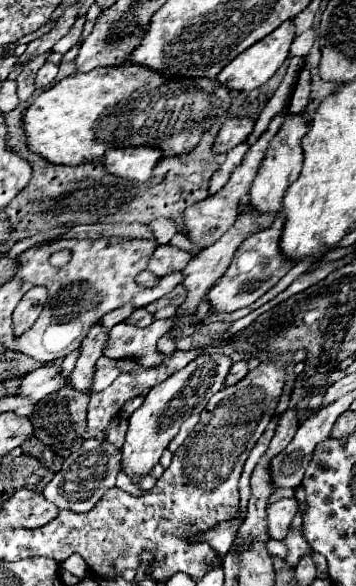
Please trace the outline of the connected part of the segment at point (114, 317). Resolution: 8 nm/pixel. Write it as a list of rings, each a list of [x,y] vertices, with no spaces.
[[[123,305],[123,307],[119,307],[119,309],[111,311],[111,313],[107,313],[107,315],[101,319],[103,329],[105,329],[105,331],[111,331],[111,327],[113,327],[113,325],[117,325],[117,323],[125,321],[133,311],[135,311],[135,307],[133,307],[133,305]]]

